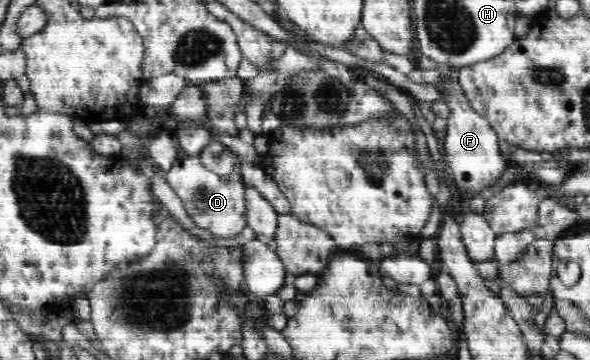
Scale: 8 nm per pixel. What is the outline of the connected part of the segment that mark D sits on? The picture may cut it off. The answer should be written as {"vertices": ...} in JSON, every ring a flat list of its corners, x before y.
{"vertices":[[181,156,170,169,163,173,170,187,182,200,184,211,194,221,194,225,209,231,215,238,234,238,247,226,245,201,247,186,243,181,241,167,237,163,233,173,220,175,203,165,198,156]]}

